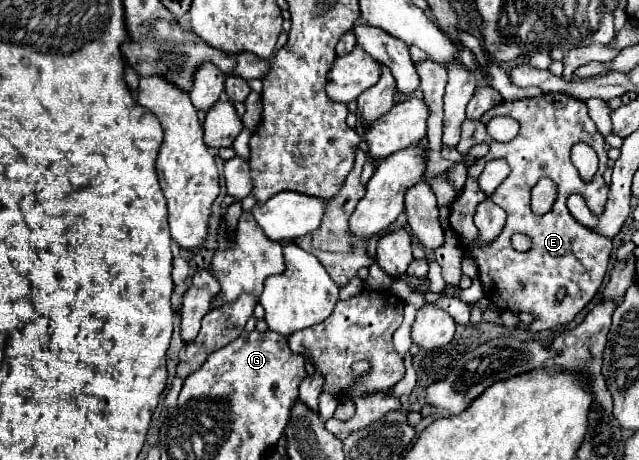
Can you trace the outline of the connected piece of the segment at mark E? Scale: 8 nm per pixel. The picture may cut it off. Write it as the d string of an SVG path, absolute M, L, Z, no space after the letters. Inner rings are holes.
M556 92L556 94L542 94L538 98L524 98L524 100L512 100L512 102L504 100L494 108L490 108L480 120L464 120L462 140L456 146L456 150L462 156L466 156L468 150L480 142L490 144L490 152L484 158L480 158L472 168L468 168L466 186L450 206L450 226L460 236L464 252L468 256L470 254L476 256L480 280L484 282L488 298L498 308L536 314L536 320L534 320L536 332L568 324L600 290L608 270L610 252L612 252L612 240L588 230L582 224L576 224L566 206L566 198L570 194L580 194L584 200L592 200L594 214L604 212L606 182L602 174L608 162L606 150L604 150L604 138L596 130L596 124L590 120L586 104L582 100ZM494 116L510 116L518 120L520 122L518 136L510 142L492 140L486 132L486 122L490 122L490 118ZM576 142L586 142L588 146L592 146L600 160L598 174L588 184L580 180L578 170L570 162L570 148ZM494 158L506 158L512 168L510 176L490 196L494 204L506 210L508 220L504 230L492 244L482 248L472 248L470 244L472 240L476 240L476 226L472 222L472 216L476 212L476 206L482 202L482 198L486 198L478 186L478 176L484 170L484 164ZM542 176L550 176L558 184L558 198L554 208L548 214L536 216L530 210L530 190ZM514 232L522 232L532 238L532 248L528 252L516 252L512 248L510 236ZM562 286L568 290L568 294L562 302L556 302L556 292Z

